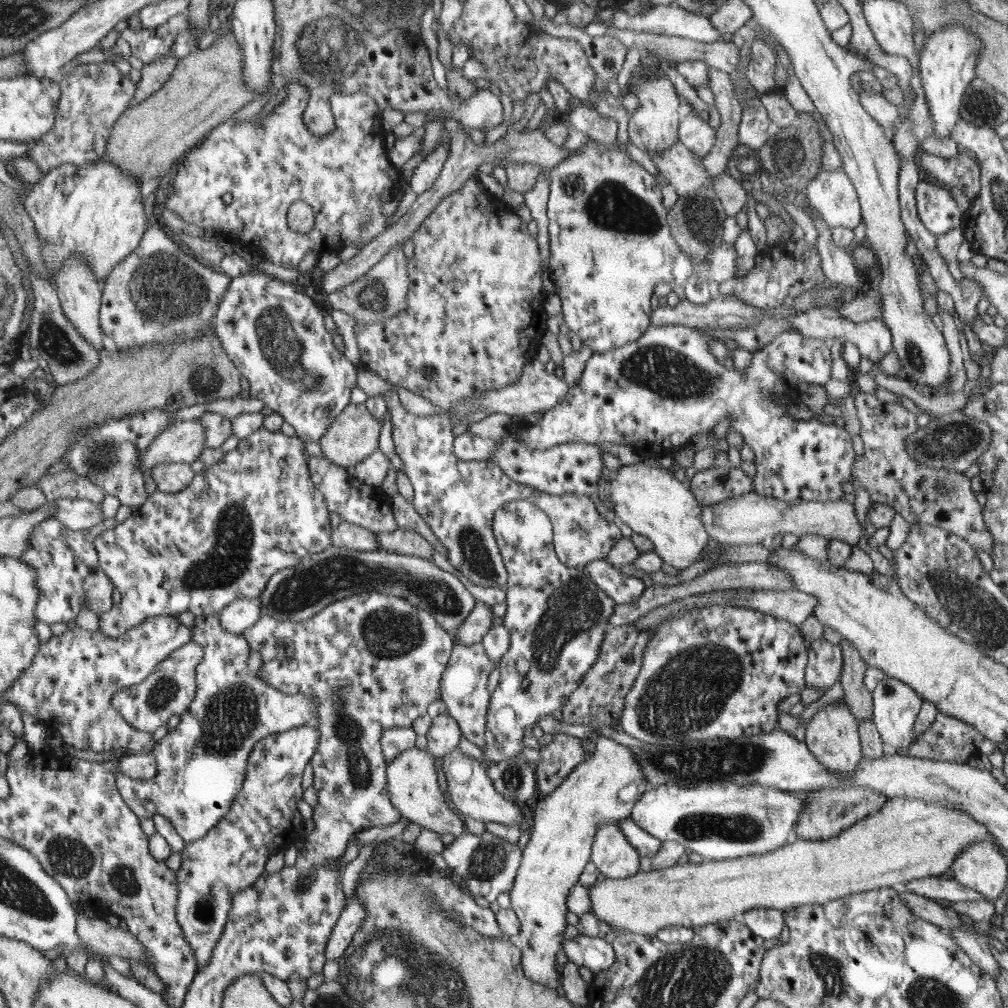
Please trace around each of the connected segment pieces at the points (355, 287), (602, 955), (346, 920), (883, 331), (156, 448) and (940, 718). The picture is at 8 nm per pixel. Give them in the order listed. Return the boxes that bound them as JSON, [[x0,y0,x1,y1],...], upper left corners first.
[[324,243,410,323],[564,936,615,974],[326,890,368,959],[787,307,893,364],[140,419,206,476],[900,713,984,764]]

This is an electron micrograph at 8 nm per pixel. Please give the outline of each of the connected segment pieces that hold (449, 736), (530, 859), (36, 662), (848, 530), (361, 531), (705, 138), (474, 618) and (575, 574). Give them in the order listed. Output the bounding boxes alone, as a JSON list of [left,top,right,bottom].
[[426,710,461,759],[509,728,648,989],[2,615,192,754],[703,489,866,545],[331,519,380,552],[679,114,716,158],[452,602,494,646],[480,499,616,766]]

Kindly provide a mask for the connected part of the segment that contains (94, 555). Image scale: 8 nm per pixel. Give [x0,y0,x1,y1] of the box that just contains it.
[21,516,114,626]

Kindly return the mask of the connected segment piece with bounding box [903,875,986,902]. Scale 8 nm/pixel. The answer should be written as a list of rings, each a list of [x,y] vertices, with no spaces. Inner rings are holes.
[[[948,875],[914,879],[903,885],[910,890],[910,894],[920,894],[937,902],[986,900],[984,894],[962,886]]]

